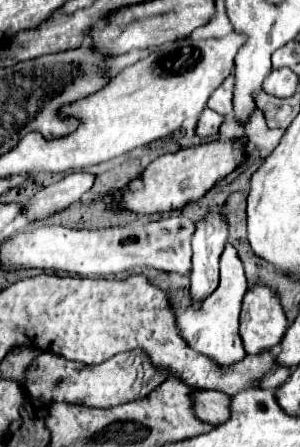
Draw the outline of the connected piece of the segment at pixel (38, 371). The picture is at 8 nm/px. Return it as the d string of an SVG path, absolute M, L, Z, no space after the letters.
M131 349L121 355L111 357L107 363L101 363L99 367L79 367L79 363L67 363L67 359L61 359L53 353L43 353L31 363L27 371L27 383L23 389L41 401L55 403L55 401L67 401L67 403L83 403L87 407L115 407L127 401L143 399L147 391L153 391L163 381L167 381L169 371L163 371L147 359L141 349Z

